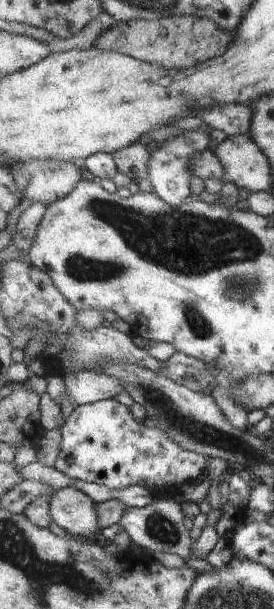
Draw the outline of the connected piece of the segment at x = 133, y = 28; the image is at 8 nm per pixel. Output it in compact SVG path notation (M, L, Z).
M162 18L162 20L131 20L130 22L115 22L101 36L96 37L92 48L120 52L124 56L140 58L148 64L166 68L166 70L184 70L198 66L202 62L226 54L235 35L222 30L210 18Z

